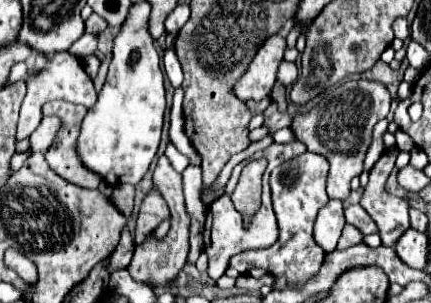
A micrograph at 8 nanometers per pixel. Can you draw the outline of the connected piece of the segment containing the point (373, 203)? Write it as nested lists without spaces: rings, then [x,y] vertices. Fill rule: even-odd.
[[[397,147],[383,151],[381,159],[369,173],[369,185],[365,187],[361,197],[361,207],[377,223],[381,241],[387,247],[393,247],[397,237],[401,237],[401,233],[409,229],[409,203],[385,191],[385,182],[395,166],[397,155]]]

